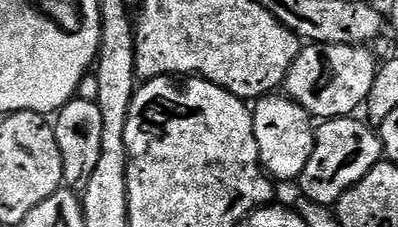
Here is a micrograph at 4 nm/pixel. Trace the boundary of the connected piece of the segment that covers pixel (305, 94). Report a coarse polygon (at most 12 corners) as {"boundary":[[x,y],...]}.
{"boundary":[[313,42],[282,87],[316,120],[368,101],[367,45]]}

